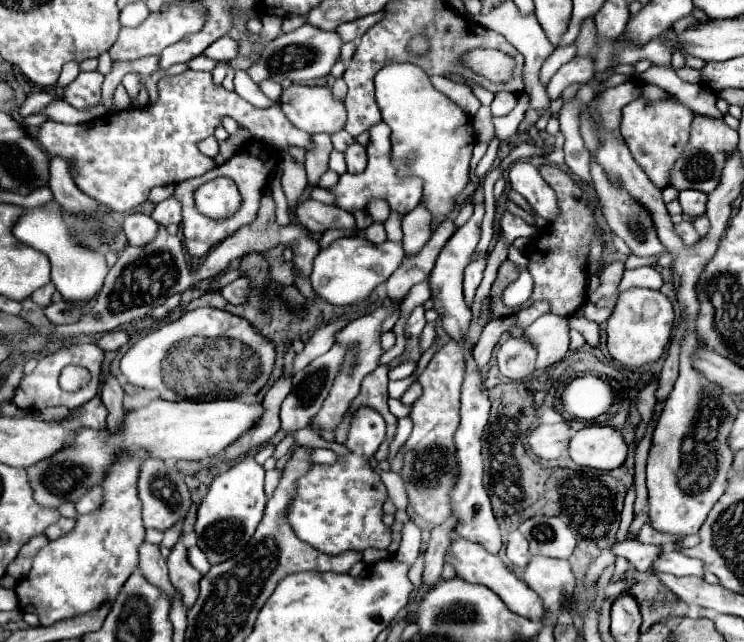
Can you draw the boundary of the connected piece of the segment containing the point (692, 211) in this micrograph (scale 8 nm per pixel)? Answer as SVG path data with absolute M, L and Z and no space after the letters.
M682 190L678 200L682 204L684 214L690 216L690 218L698 218L698 216L706 214L706 200L708 200L708 196L704 192L698 192L698 190Z

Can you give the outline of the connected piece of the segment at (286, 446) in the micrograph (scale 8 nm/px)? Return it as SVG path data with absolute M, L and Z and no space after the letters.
M290 432L290 434L286 434L286 438L274 448L274 458L276 458L276 462L282 462L282 458L290 452L292 446L294 446L294 436L292 436L292 432Z

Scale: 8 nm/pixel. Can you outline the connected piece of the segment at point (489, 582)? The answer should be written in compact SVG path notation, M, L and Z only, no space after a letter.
M454 540L448 554L446 554L446 562L450 562L454 566L458 578L462 578L466 582L472 582L472 584L484 584L490 590L494 590L512 612L516 612L516 614L520 614L524 618L532 618L532 620L542 620L544 618L546 610L544 610L538 594L534 590L530 590L526 582L518 580L512 574L512 570L506 568L504 562L498 556L486 552L480 544L468 542L468 540Z

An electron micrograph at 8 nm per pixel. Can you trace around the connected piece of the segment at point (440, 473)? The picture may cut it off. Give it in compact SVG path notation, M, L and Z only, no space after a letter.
M450 340L442 350L434 354L428 368L418 376L422 384L422 396L412 404L410 418L414 422L412 434L404 444L404 466L400 476L406 482L410 508L426 522L438 526L450 514L448 492L456 482L456 446L452 442L460 424L460 386L464 380L464 346Z

